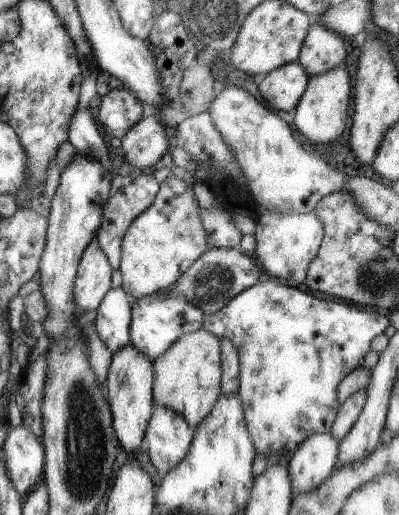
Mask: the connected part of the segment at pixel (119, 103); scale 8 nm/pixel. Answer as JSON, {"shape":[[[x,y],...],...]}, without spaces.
{"shape":[[[117,87],[110,89],[98,107],[98,122],[104,132],[118,139],[142,117],[141,102],[128,90]]]}

